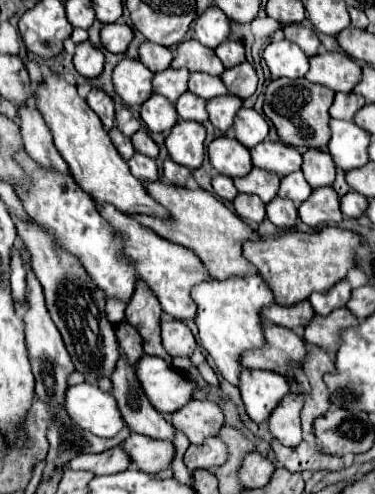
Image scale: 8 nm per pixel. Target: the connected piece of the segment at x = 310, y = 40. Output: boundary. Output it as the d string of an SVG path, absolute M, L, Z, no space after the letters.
M285 25L283 33L285 33L285 39L297 43L305 51L305 55L309 55L309 57L317 55L317 49L321 43L313 29L307 29L303 25Z

